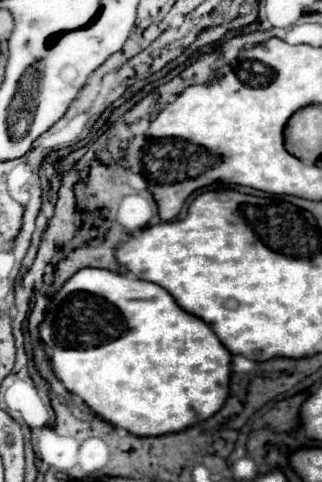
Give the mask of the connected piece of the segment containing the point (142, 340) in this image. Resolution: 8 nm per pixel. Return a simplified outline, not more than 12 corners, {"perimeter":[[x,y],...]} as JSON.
{"perimeter":[[77,271],[41,339],[137,437],[229,397],[233,355],[169,291]]}

